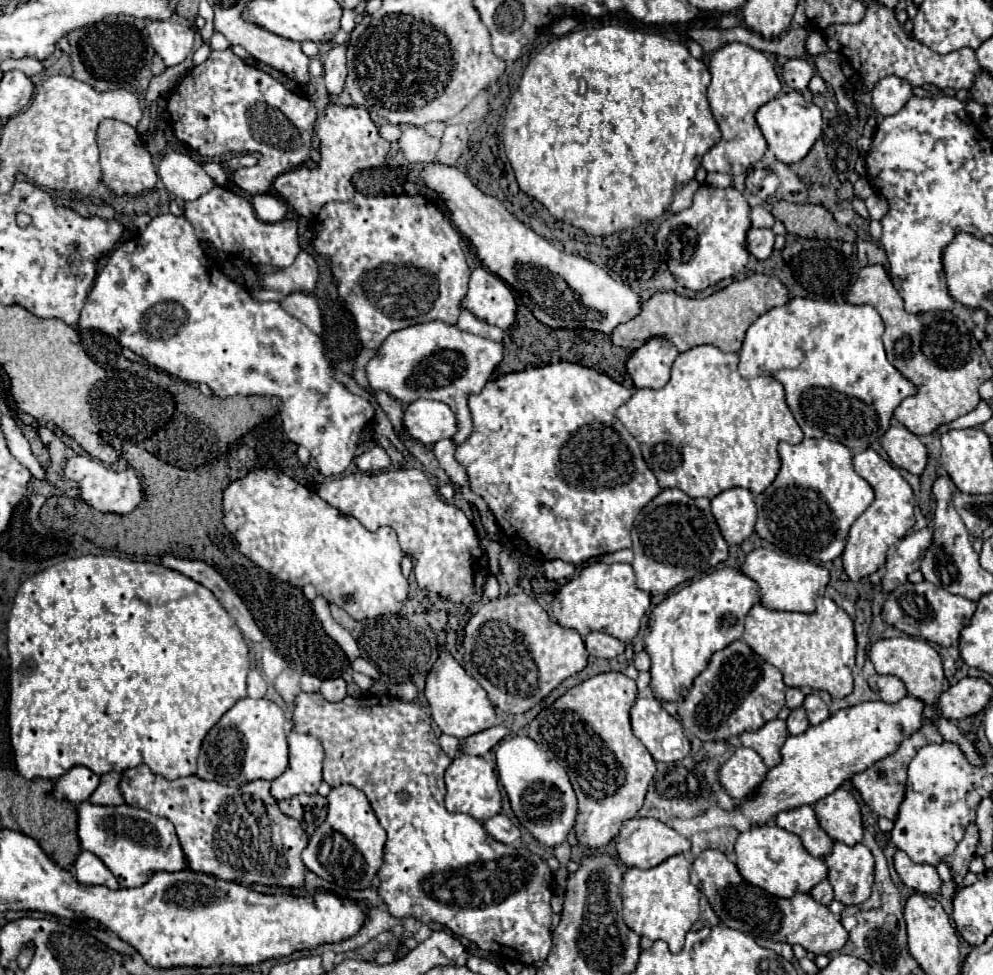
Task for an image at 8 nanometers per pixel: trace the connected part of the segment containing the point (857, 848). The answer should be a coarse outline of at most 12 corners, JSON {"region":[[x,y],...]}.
{"region":[[861,842],[833,844],[823,858],[841,904],[861,904],[873,886],[873,856]]}

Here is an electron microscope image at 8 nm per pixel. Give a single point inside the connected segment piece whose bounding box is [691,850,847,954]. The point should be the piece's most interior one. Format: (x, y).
(801, 920)

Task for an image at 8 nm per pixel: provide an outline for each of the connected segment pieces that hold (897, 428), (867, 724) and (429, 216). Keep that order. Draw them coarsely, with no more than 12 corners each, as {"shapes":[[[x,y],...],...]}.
{"shapes":[[[891,422],[881,438],[893,466],[921,474],[927,448]],[[923,700],[861,702],[789,736],[737,810],[813,806],[921,728]],[[423,196],[329,202],[329,258],[363,348],[457,324],[469,266]]]}

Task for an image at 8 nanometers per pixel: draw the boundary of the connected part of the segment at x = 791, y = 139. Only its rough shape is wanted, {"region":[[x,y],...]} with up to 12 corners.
{"region":[[785,92],[757,110],[769,150],[795,164],[819,138],[821,108]]}

